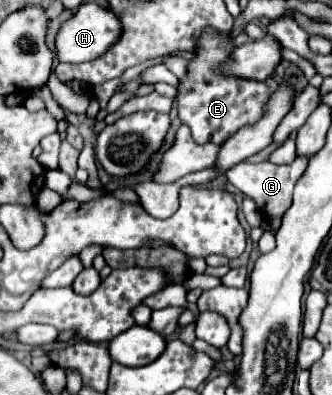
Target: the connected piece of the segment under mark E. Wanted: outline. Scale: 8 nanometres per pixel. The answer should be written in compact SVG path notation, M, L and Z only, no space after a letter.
M204 29L198 35L194 57L188 61L184 77L178 79L176 85L176 103L178 103L178 119L190 127L194 141L198 143L224 143L238 129L246 125L254 125L262 119L264 107L272 95L264 81L250 81L234 75L222 73L222 65L230 59L234 51L232 35L220 33L216 29Z

